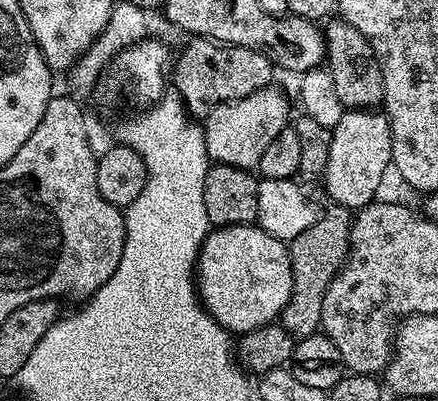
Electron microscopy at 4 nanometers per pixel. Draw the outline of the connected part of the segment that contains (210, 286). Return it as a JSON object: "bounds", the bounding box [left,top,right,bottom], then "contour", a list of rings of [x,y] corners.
{"bounds":[196,223,292,333],"contour":[[[254,223],[215,226],[198,253],[196,286],[206,314],[231,333],[255,331],[281,316],[292,295],[287,244]]]}

